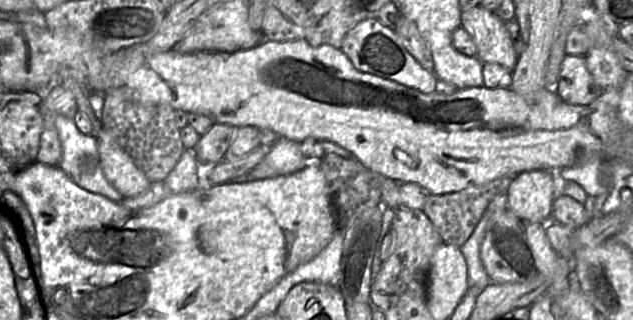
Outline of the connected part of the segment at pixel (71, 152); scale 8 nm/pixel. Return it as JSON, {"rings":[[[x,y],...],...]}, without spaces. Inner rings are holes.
{"rings":[[[57,115],[55,125],[62,146],[62,155],[58,166],[81,188],[120,203],[124,196],[108,182],[99,164],[97,137],[95,135],[83,134],[76,126],[73,118],[64,115]]]}

